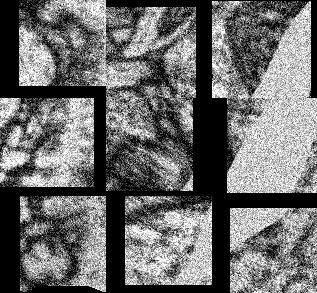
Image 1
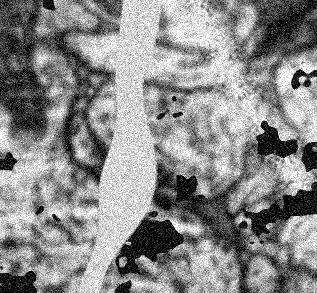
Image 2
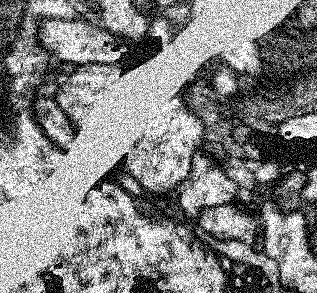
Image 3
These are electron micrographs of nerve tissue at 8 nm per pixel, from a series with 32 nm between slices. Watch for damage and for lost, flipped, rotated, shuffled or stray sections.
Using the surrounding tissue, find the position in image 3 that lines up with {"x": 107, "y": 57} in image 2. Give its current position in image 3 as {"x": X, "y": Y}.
{"x": 83, "y": 48}

